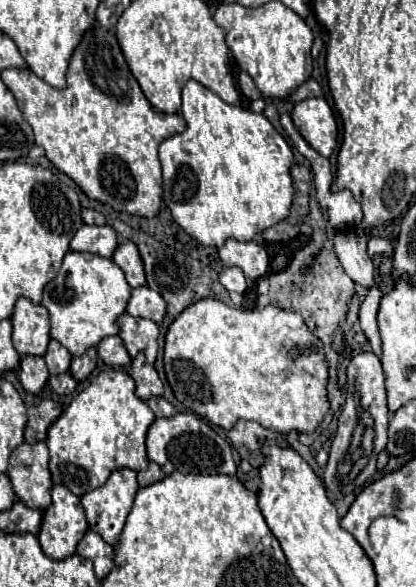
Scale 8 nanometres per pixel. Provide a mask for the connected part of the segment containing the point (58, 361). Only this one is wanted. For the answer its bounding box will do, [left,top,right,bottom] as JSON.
[44,339,72,375]

